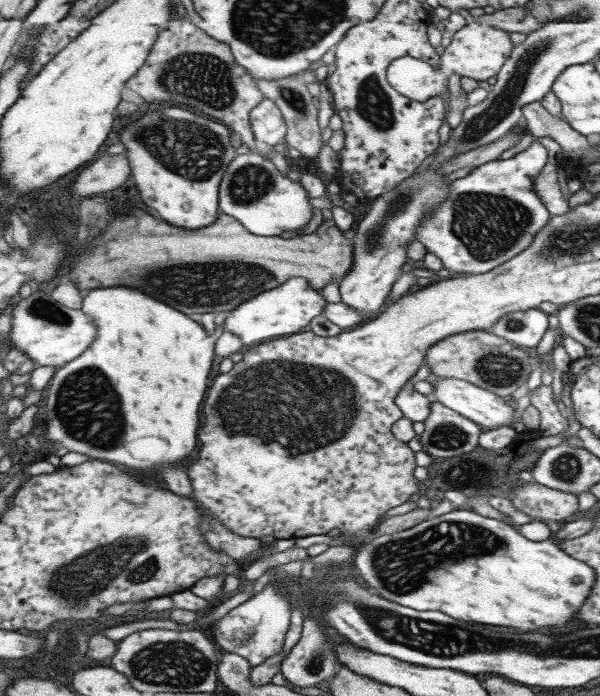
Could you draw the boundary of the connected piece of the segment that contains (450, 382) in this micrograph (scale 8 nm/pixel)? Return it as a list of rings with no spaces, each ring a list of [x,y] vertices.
[[[432,373],[427,381],[434,386],[433,392],[430,394],[430,397],[434,398],[431,398],[431,400],[439,401],[442,405],[472,420],[477,425],[491,430],[503,426],[511,427],[513,424],[513,418],[515,417],[513,414],[515,412],[514,404],[506,397],[497,396],[487,389],[479,388],[465,380],[439,378]]]

